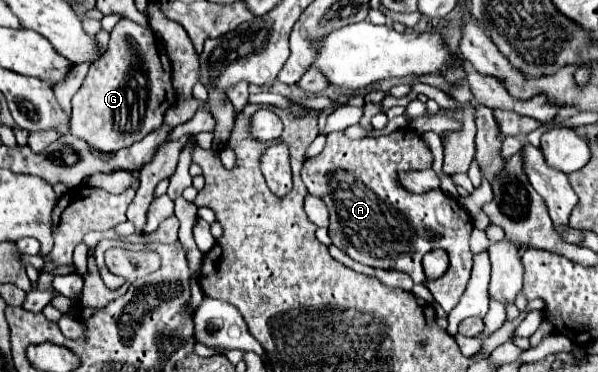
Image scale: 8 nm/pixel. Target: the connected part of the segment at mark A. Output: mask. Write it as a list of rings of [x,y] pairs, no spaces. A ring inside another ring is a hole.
[[[410,128],[396,130],[388,136],[368,140],[348,140],[342,132],[326,136],[326,148],[302,168],[302,180],[310,194],[324,200],[330,210],[328,234],[332,242],[348,252],[360,264],[372,268],[396,268],[412,276],[414,284],[424,284],[434,300],[450,312],[466,290],[472,272],[472,218],[442,190],[410,194],[398,186],[398,172],[432,168],[432,152],[424,138]],[[438,242],[448,254],[454,254],[445,277],[428,281],[422,270],[422,256]]]

